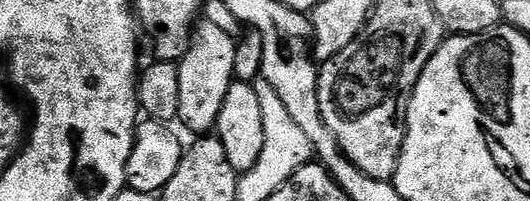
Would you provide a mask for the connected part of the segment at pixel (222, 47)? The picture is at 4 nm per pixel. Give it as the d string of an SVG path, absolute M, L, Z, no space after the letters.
M202 21L194 28L190 48L178 63L180 73L180 109L178 119L194 133L210 133L218 126L220 109L228 89L235 82L234 62L236 61L235 36L224 33L217 25Z

